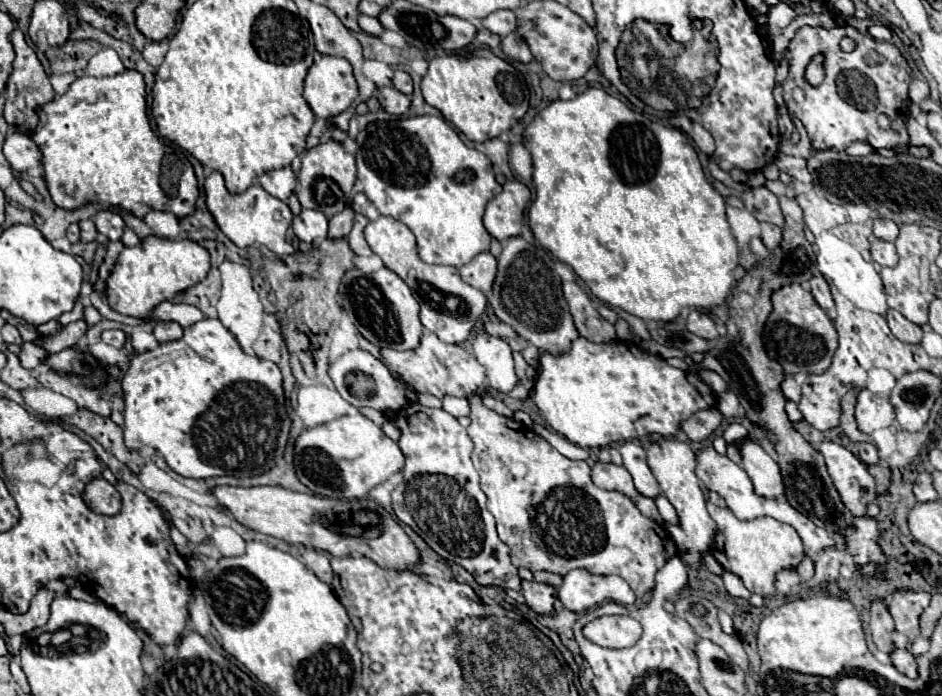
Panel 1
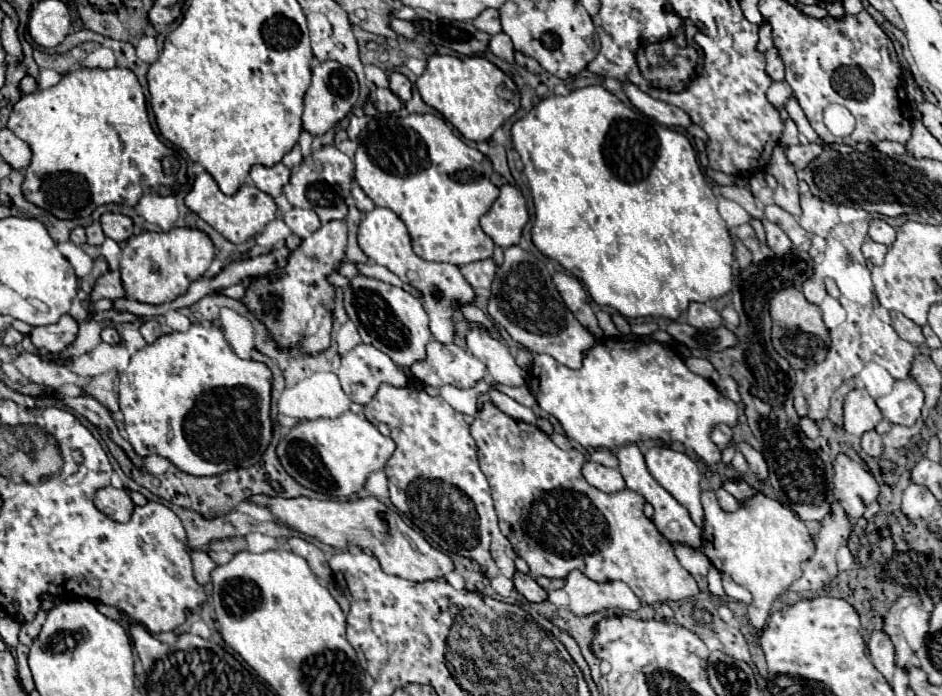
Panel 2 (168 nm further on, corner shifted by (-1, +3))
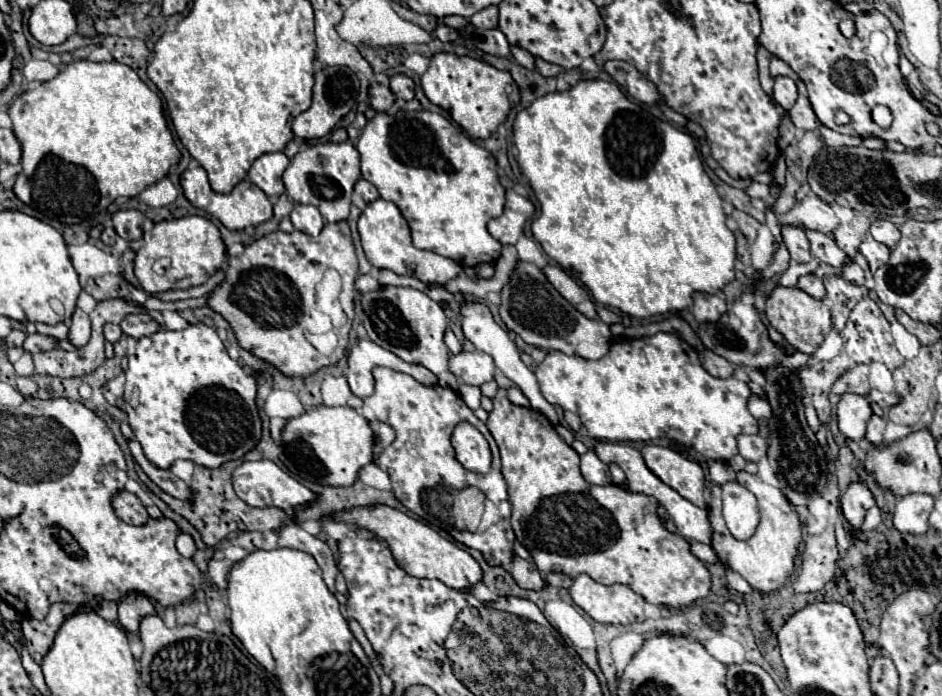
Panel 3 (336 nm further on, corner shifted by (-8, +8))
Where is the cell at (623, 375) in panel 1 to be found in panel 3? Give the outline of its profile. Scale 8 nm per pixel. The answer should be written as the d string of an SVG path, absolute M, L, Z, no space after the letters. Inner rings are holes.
M658 332L654 336L616 342L610 352L600 360L584 360L580 356L566 356L562 352L548 352L544 362L536 368L536 378L544 398L550 404L558 404L564 410L578 414L582 426L596 440L608 442L650 442L658 436L676 440L710 460L728 462L738 454L736 436L758 434L758 420L748 412L750 388L744 368L736 368L726 380L710 376L698 358L698 352L686 344L680 336Z

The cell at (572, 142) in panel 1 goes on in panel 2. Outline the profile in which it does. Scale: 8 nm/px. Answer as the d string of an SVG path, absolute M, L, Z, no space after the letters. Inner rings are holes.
M591 85L591 87L575 89L565 97L553 95L553 97L543 99L539 105L535 105L523 119L519 119L511 127L511 137L513 137L515 151L521 155L523 171L529 179L529 187L533 195L535 223L531 229L531 237L533 237L535 247L543 251L547 257L559 261L567 271L571 271L571 275L581 279L587 285L587 291L595 303L609 305L617 309L623 317L663 317L663 319L675 321L687 309L691 301L705 303L709 299L719 299L731 291L731 285L733 285L731 265L735 261L733 239L729 235L725 221L719 217L717 197L713 195L709 183L705 181L697 161L697 153L683 133L675 129L667 129L665 125L659 125L647 115L629 109L623 101L619 101L607 89L599 85Z

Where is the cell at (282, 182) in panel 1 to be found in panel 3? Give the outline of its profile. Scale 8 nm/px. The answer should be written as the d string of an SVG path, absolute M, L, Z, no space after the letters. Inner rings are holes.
M272 152L264 154L258 160L254 160L248 180L256 184L266 196L280 196L284 194L284 184L282 184L282 174L288 166L288 158L284 152Z

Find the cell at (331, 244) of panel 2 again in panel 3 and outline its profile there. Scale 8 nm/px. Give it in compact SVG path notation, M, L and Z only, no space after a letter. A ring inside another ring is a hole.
M344 220L326 224L318 236L308 236L300 230L294 230L290 234L282 230L274 230L254 240L252 244L248 244L240 256L228 258L226 276L212 290L208 298L208 308L222 314L228 320L230 328L236 334L238 344L244 350L276 366L286 378L302 378L302 376L314 374L320 368L334 366L345 355L351 330L350 320L354 318L356 276L358 276L358 260L356 260L350 228Z

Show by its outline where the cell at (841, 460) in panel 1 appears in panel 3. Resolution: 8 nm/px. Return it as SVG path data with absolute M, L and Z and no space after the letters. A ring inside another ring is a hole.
M864 482L850 484L848 490L844 492L844 496L840 498L842 514L850 522L850 526L856 530L862 526L866 510L872 506L874 506L874 498L872 498L872 492L866 488Z

